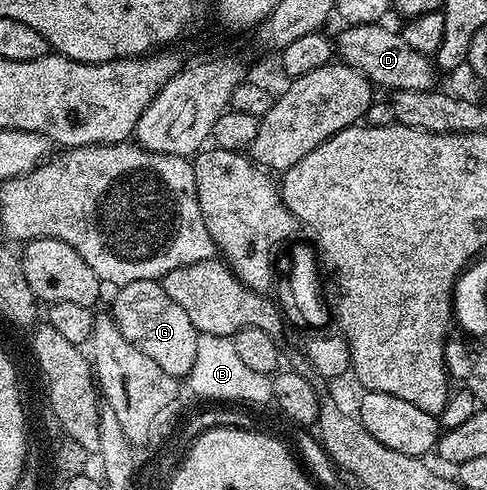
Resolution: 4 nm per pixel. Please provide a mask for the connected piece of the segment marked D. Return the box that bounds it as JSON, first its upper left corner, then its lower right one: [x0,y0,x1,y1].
[333,24,436,91]

